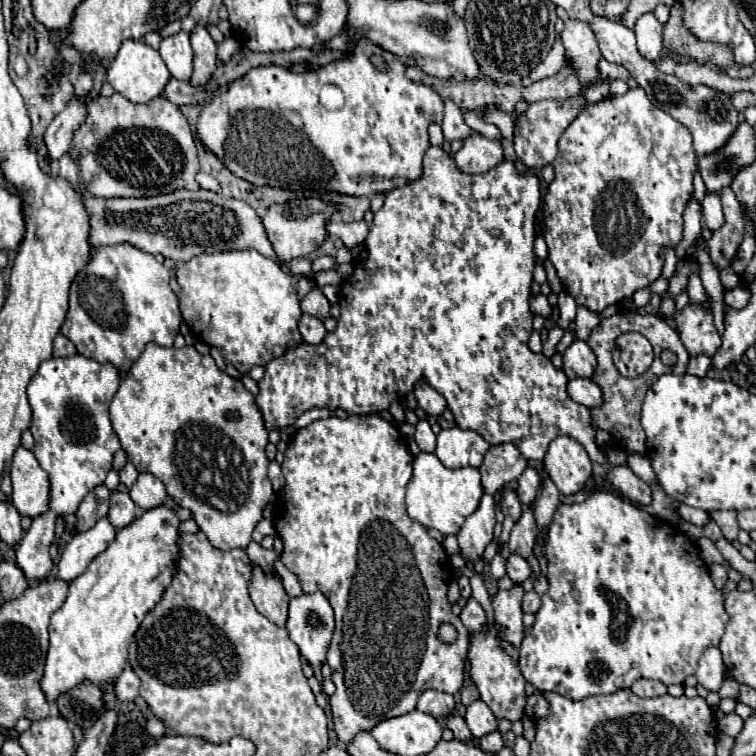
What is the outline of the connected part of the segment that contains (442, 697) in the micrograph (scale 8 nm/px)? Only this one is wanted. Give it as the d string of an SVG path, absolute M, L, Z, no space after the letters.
M427 689L421 693L419 701L417 701L417 709L435 717L435 719L445 719L447 715L453 713L453 707L455 707L455 701L453 701L453 695L449 693L441 693L441 691L433 691L433 689Z

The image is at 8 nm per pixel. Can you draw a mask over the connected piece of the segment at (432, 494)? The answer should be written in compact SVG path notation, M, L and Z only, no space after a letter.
M419 453L413 463L413 479L407 485L407 515L425 527L441 531L443 535L455 535L461 523L477 511L481 495L483 485L479 469L447 469L433 453Z

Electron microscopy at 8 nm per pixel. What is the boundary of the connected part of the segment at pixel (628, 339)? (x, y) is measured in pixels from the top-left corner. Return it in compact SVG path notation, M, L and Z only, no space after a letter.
M629 333L621 335L615 341L613 363L623 377L643 375L651 367L651 361L653 361L653 349L643 335Z

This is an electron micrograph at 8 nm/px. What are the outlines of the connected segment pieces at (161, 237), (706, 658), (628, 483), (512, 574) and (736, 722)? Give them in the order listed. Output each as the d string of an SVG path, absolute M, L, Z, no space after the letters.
M177 189L157 197L131 199L99 199L83 197L91 213L89 243L97 249L103 245L131 243L151 255L161 253L165 259L189 261L199 253L255 249L265 257L275 259L275 251L265 235L261 219L245 201L223 199L213 191Z
M709 647L703 651L695 677L705 689L719 691L723 683L723 661L721 661L721 651L717 647Z
M619 465L619 467L609 469L607 479L623 495L627 495L629 499L633 499L633 501L637 501L641 505L649 505L651 503L651 489L649 489L649 485L643 479L639 479L627 465Z
M509 555L509 559L505 561L505 569L507 569L507 577L513 581L513 583L523 583L529 575L531 575L531 567L529 563L519 557L519 555Z
M729 713L729 715L725 715L723 719L719 719L719 731L723 731L725 735L729 735L729 737L737 737L737 733L741 731L741 727L743 727L743 719L739 717L739 715L735 715L735 713Z

